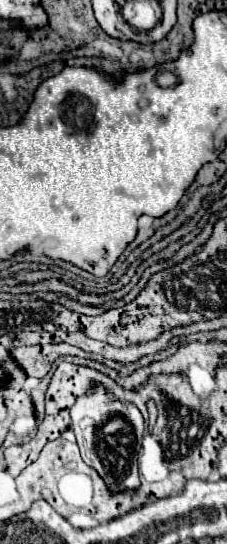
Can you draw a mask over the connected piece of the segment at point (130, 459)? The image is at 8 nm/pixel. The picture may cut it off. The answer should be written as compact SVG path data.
M94 381L90 385L90 391L76 399L74 407L70 409L70 415L84 463L88 463L100 473L100 477L108 483L112 493L136 489L140 485L136 459L144 433L144 417L140 409L130 401L114 397L104 385Z

